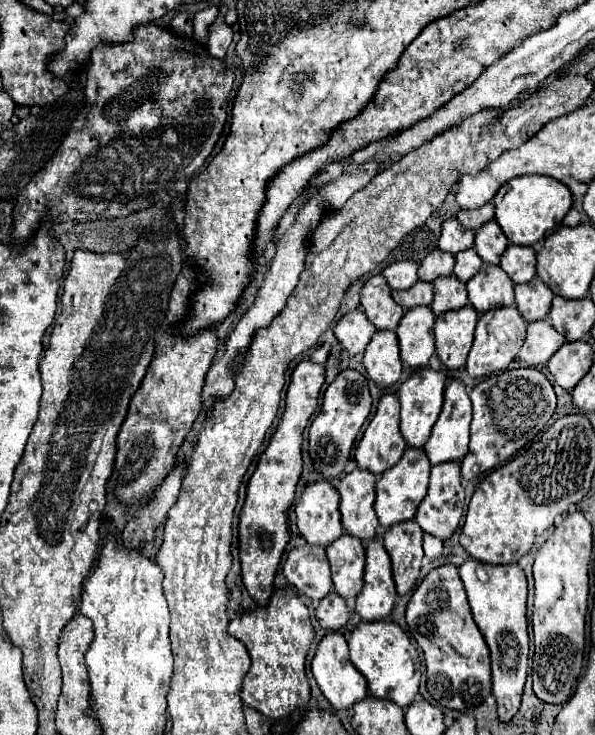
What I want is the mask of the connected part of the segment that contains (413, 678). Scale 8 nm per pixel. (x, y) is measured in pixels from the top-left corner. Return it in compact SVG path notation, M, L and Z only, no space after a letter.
M372 621L358 623L358 627L350 633L348 639L350 661L354 667L366 677L368 689L374 697L390 699L400 707L408 707L416 695L420 685L420 667L418 667L418 651L406 637L406 633L394 621Z

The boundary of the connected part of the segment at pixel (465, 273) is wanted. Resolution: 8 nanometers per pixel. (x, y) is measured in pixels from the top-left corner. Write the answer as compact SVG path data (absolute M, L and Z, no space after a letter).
M466 249L466 251L460 251L456 253L456 267L454 267L454 275L460 279L460 281L470 281L478 269L482 267L482 259L478 257L478 253L474 249Z

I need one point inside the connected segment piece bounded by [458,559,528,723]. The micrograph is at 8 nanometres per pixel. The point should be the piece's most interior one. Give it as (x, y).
(498, 603)

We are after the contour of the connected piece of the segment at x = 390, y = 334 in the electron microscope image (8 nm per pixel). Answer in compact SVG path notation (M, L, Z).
M376 331L364 353L364 367L376 385L392 385L400 379L402 361L394 331Z

